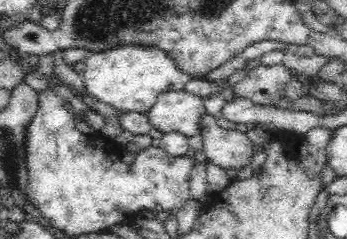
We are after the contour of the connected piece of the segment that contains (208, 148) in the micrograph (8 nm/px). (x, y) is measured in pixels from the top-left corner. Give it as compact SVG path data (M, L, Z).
M205 114L200 120L199 132L204 138L206 160L221 168L241 170L251 166L257 149L246 133L219 127L213 115Z

